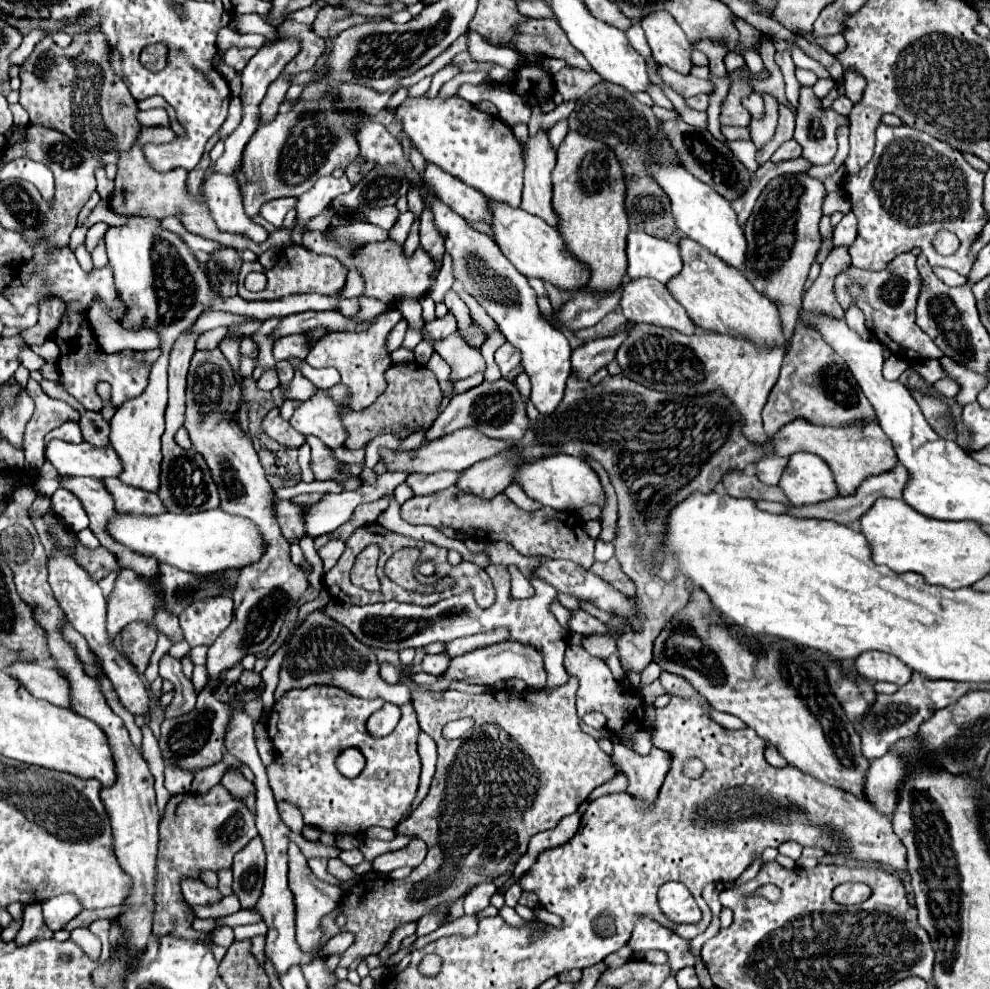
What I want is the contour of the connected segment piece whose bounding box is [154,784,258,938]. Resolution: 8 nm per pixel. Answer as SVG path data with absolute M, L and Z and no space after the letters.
M216 784L204 794L176 794L170 798L164 818L160 822L158 844L158 874L154 892L154 934L196 938L202 932L192 930L194 914L180 892L182 876L196 876L200 870L222 870L232 866L232 858L242 850L258 832L254 826L256 816L242 800L236 800L222 784Z

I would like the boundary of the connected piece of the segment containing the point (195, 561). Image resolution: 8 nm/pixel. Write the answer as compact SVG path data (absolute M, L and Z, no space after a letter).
M204 510L204 512L194 513L172 513L160 514L160 516L134 516L134 514L116 514L110 524L108 524L110 536L124 544L126 548L154 556L164 564L170 564L174 568L180 568L184 572L194 572L194 574L214 574L214 572L224 572L224 570L242 570L248 564L254 564L254 560L264 554L264 538L260 536L260 528L252 524L248 518L242 516L232 516L226 514L224 510Z

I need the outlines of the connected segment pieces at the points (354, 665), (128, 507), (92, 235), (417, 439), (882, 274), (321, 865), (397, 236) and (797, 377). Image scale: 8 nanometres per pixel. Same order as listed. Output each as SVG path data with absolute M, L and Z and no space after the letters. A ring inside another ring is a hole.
M316 610L308 614L286 640L286 658L280 666L280 680L276 688L276 698L292 688L308 688L312 684L332 684L348 690L352 696L362 698L382 698L401 706L410 701L412 690L400 683L390 686L380 678L380 666L374 654L366 654L366 646L358 642L348 628L334 622L324 612Z
M118 478L104 480L110 494L116 500L118 512L134 512L134 514L160 514L166 512L162 500L152 492L142 492L138 488L130 488L122 484Z
M98 222L98 224L94 224L88 230L88 234L86 234L86 248L88 248L88 252L94 250L94 246L100 242L100 238L106 234L106 230L108 230L108 224L106 222Z
M419 430L418 432L408 436L408 438L406 438L395 451L402 452L417 448L425 438L426 432L428 432L428 430Z
M910 252L896 256L888 264L888 268L884 268L880 272L866 272L866 270L858 270L852 266L836 278L836 298L838 298L840 306L844 308L844 312L852 304L858 304L858 308L864 312L868 330L884 346L888 346L888 348L894 346L894 352L902 354L906 360L942 358L944 352L940 352L940 348L932 342L932 338L926 332L922 332L918 328L918 324L914 322L914 308L916 308L918 292L920 292L920 276L916 270L916 258ZM852 280L856 280L856 284L860 284L860 288L862 288L862 292L860 292L860 296L856 296L856 300L852 300L852 296L848 296L848 284L852 284Z
M308 858L308 864L310 864L312 872L314 872L320 880L330 882L330 884L338 884L338 880L326 872L326 860L324 860L324 858Z
M404 212L404 214L400 214L400 218L398 218L398 222L394 224L394 228L390 228L390 238L394 240L394 242L398 242L398 244L404 244L404 240L406 240L406 236L408 236L408 232L410 232L410 226L412 226L412 222L414 222L414 218L416 218L416 214L414 212Z
M796 324L788 354L784 356L780 378L764 406L764 430L768 438L796 418L804 418L820 426L866 426L878 422L874 408L848 372L844 360L820 338L820 334L804 324Z

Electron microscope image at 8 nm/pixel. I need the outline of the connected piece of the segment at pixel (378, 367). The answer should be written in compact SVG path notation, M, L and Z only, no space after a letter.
M388 310L384 314L380 314L368 330L364 332L332 332L324 338L320 338L314 348L308 354L308 364L312 368L328 368L334 366L340 376L342 376L342 384L348 388L348 402L352 410L364 410L368 408L386 388L386 380L384 380L384 372L390 368L392 360L386 352L386 338L390 334L390 330L400 322L400 312L398 310Z

